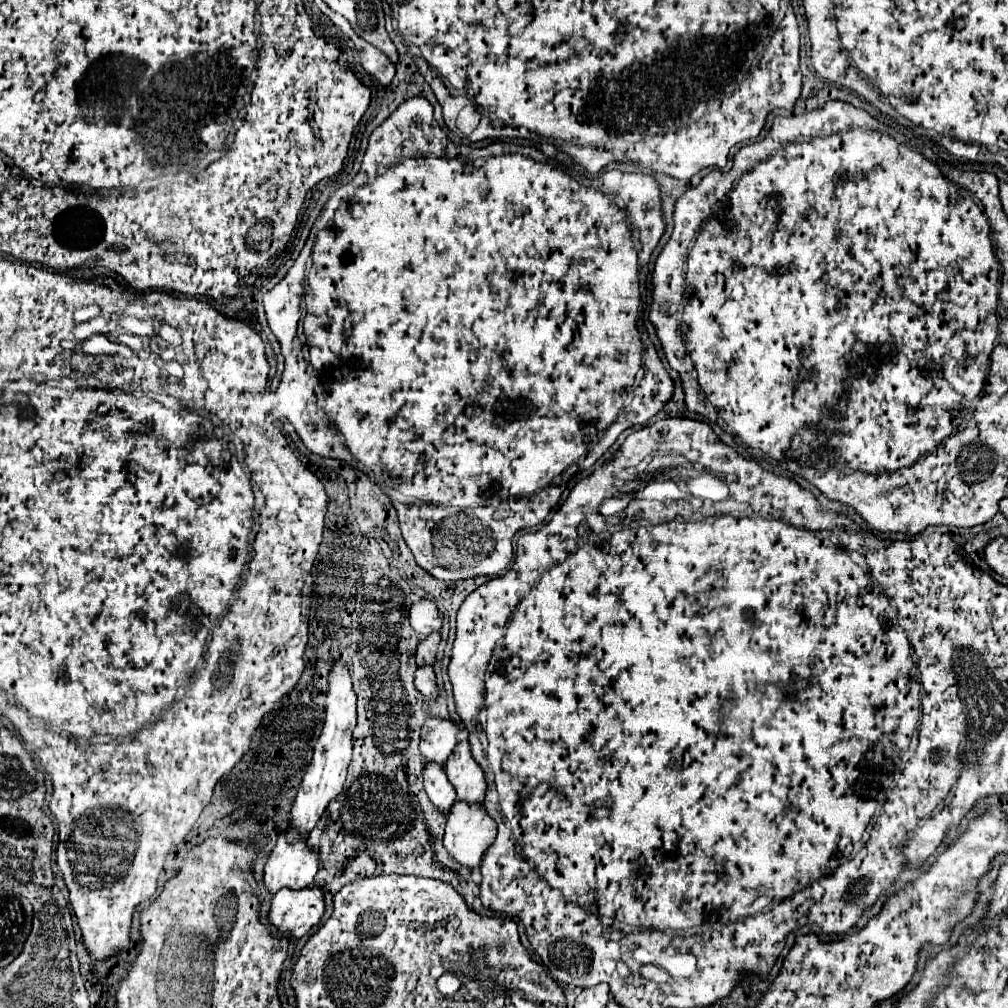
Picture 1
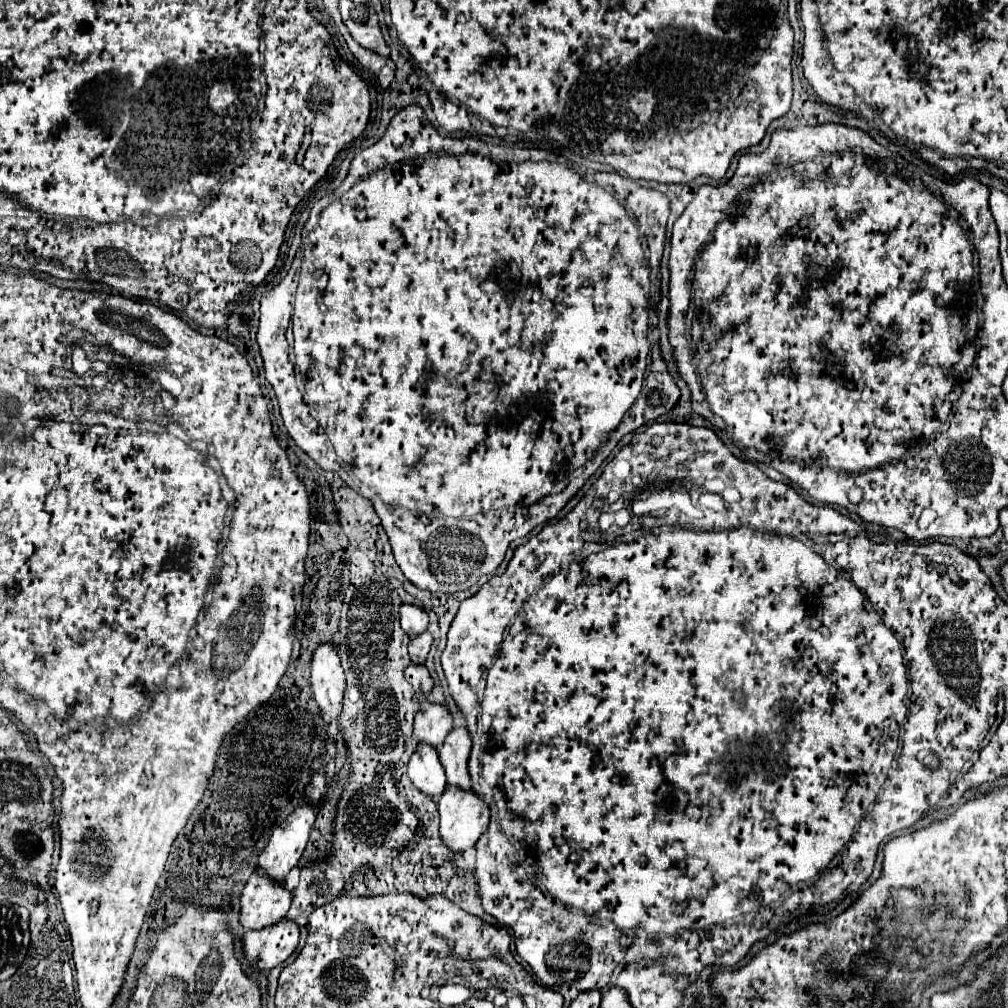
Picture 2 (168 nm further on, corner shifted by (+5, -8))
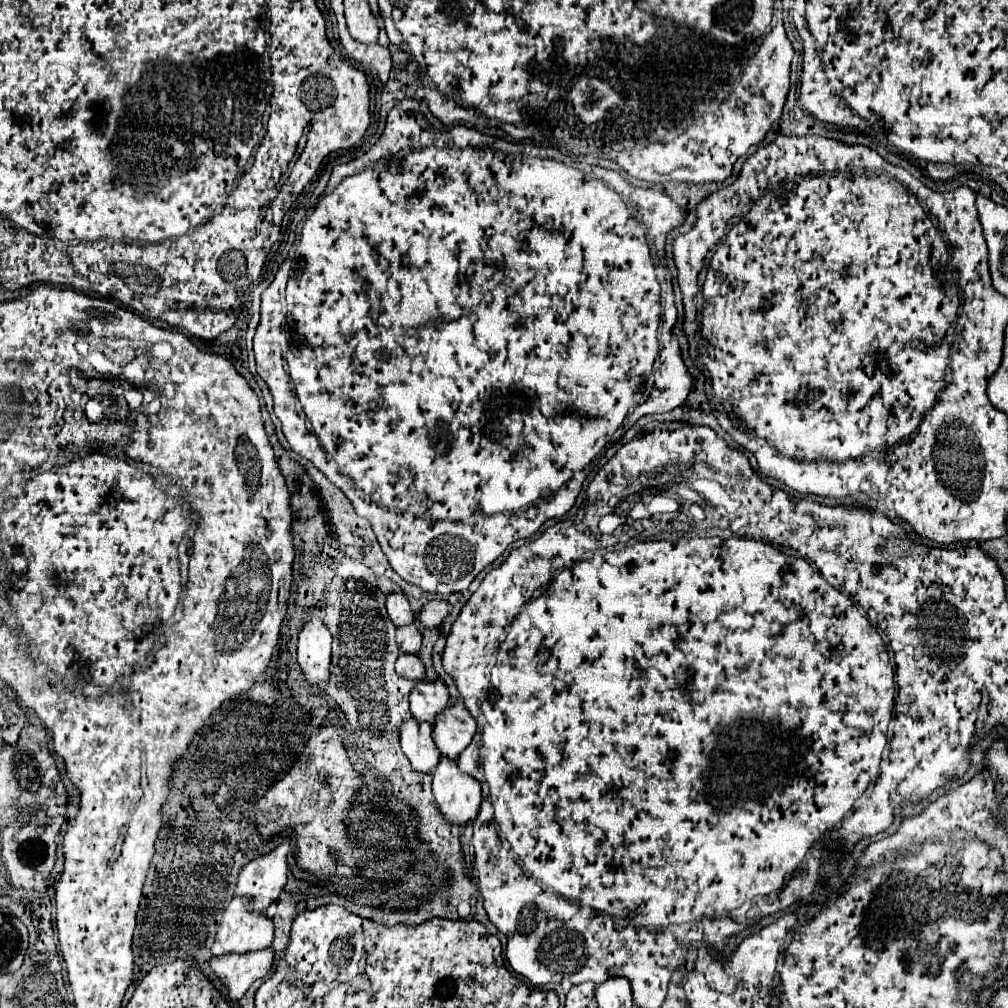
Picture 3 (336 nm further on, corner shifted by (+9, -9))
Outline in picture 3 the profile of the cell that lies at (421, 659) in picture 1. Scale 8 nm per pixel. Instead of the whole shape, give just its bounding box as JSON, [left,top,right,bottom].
[396,625,422,655]

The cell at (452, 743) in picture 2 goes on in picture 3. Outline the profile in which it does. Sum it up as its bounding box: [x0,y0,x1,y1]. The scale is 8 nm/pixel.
[432,703,476,761]

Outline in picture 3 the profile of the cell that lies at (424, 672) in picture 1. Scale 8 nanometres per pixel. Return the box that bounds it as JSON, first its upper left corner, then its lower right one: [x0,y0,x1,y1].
[396,655,426,683]

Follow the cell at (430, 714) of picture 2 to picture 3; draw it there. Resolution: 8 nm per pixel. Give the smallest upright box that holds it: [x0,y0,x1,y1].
[410,679,448,723]

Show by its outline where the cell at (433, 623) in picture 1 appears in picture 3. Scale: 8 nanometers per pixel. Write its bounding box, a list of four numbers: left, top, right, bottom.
[386,593,414,627]

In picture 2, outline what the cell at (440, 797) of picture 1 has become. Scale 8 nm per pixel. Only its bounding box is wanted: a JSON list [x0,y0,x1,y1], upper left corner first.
[408,744,446,800]

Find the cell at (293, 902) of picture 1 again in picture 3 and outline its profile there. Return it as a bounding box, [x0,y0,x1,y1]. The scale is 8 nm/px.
[210,947,276,1001]

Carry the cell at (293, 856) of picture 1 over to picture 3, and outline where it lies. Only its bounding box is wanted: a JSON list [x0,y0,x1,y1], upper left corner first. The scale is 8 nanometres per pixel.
[212,895,274,955]

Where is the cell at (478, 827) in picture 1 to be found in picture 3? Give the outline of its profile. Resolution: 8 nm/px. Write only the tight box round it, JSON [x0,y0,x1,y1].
[432,761,482,827]

